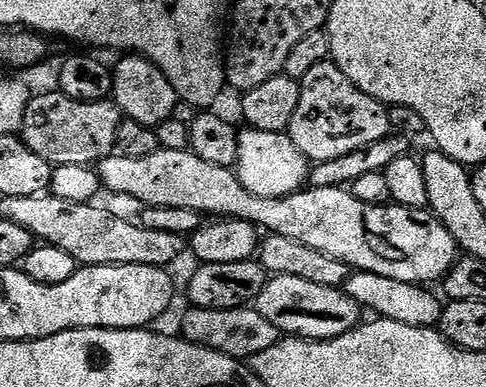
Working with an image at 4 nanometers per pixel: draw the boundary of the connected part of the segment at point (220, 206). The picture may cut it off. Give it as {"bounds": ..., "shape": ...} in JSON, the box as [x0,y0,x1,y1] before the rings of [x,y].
{"bounds":[98,147,458,284],"shape":[[[159,147],[154,154],[146,158],[126,158],[113,154],[101,160],[98,165],[101,185],[120,196],[129,196],[137,200],[140,206],[174,206],[182,210],[194,210],[208,218],[227,218],[229,220],[245,220],[256,225],[265,233],[290,238],[294,242],[302,242],[302,246],[310,246],[310,250],[318,250],[330,258],[338,258],[338,262],[347,264],[349,269],[358,272],[382,274],[382,278],[394,278],[398,282],[423,284],[443,281],[451,268],[456,265],[458,249],[454,238],[450,238],[450,230],[442,226],[442,222],[431,211],[423,208],[407,208],[401,204],[363,204],[354,198],[347,187],[313,188],[305,187],[299,192],[282,198],[258,198],[258,194],[250,194],[246,186],[242,186],[235,171],[222,166],[210,166],[210,162],[202,162],[190,150],[166,150]]]}

